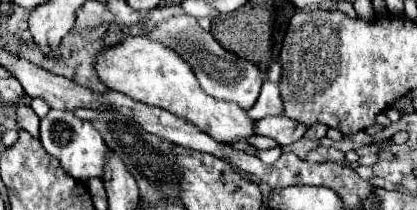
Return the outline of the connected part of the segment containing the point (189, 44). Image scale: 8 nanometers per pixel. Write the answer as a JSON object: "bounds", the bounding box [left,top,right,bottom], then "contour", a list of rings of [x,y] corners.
{"bounds":[148,16,260,110],"contour":[[[176,16],[170,18],[166,22],[162,22],[158,28],[154,28],[148,38],[152,40],[160,40],[166,46],[170,46],[172,50],[176,50],[196,72],[196,78],[200,82],[200,86],[214,98],[222,98],[222,100],[232,100],[236,104],[240,104],[244,110],[248,110],[250,106],[254,106],[254,102],[258,100],[260,94],[260,70],[256,64],[238,58],[236,54],[224,50],[210,32],[204,32],[196,18],[192,16]]]}

